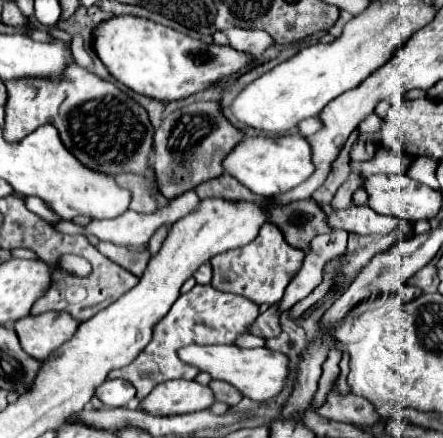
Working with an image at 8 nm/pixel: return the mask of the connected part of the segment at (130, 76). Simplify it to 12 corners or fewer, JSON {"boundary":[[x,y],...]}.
{"boundary":[[138,16],[94,28],[94,52],[136,94],[188,98],[252,64]]}

